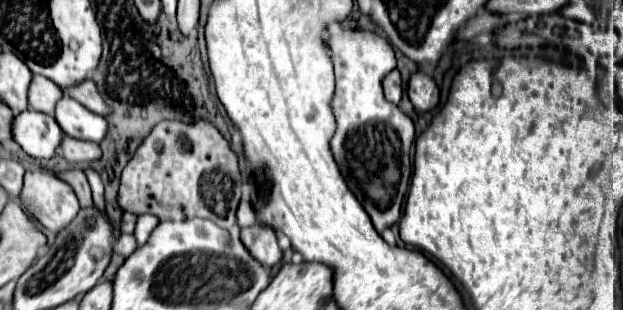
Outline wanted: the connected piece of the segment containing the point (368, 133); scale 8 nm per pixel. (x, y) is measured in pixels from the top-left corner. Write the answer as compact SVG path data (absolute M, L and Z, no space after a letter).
M343 29L341 35L327 41L327 49L331 51L335 71L331 109L337 121L335 135L331 137L331 153L347 187L381 233L401 215L401 201L411 175L409 151L415 139L413 121L383 97L381 81L395 69L395 51L385 37L365 29Z

